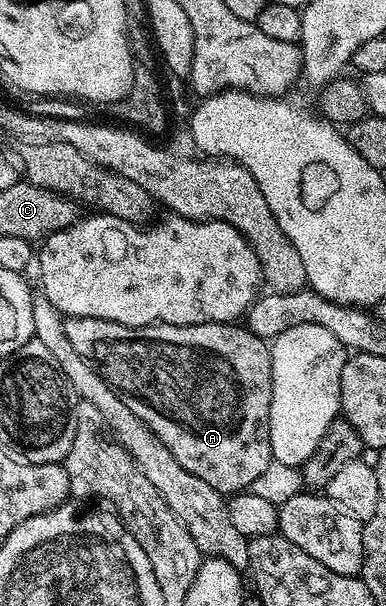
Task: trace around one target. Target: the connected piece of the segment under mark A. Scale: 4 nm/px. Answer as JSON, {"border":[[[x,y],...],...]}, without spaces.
{"border":[[[70,317],[64,326],[74,351],[99,371],[107,385],[127,398],[134,415],[148,425],[180,466],[190,475],[198,475],[202,483],[210,483],[221,495],[243,493],[251,490],[254,479],[272,464],[266,428],[272,372],[265,338],[254,336],[240,323],[126,327],[106,319]]]}

